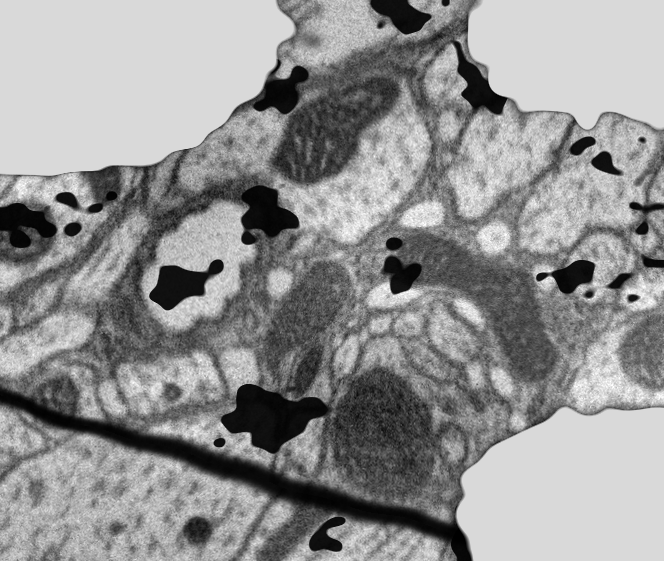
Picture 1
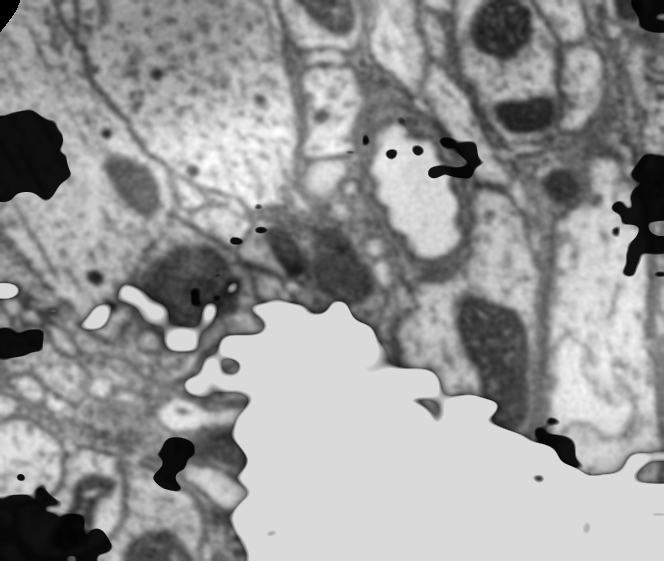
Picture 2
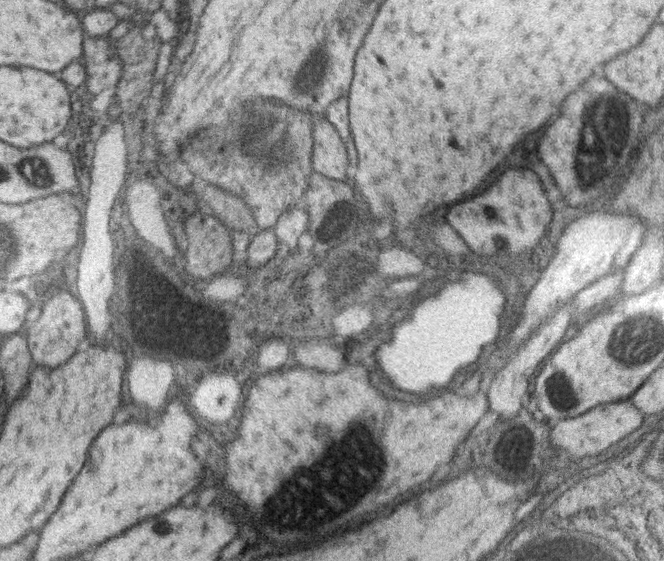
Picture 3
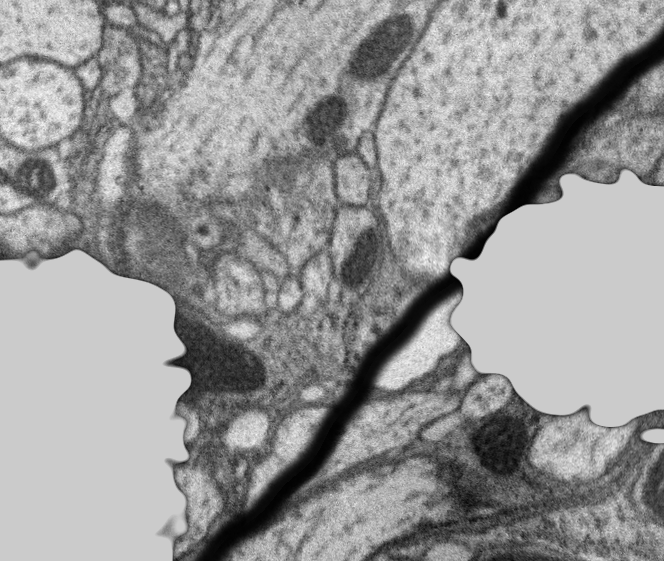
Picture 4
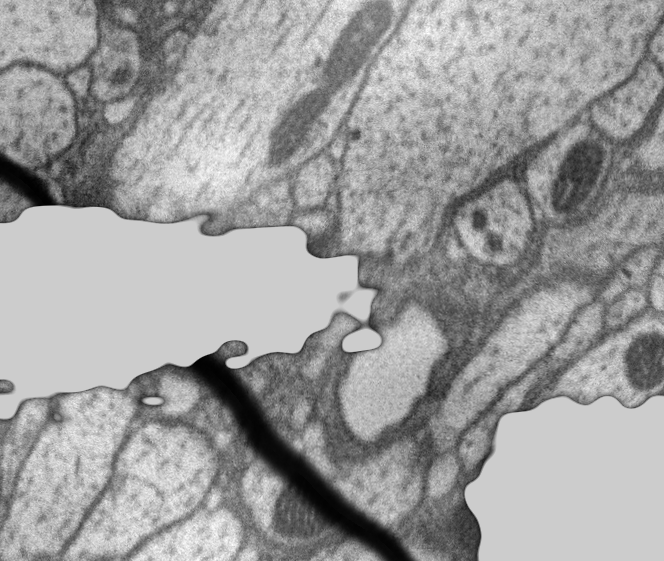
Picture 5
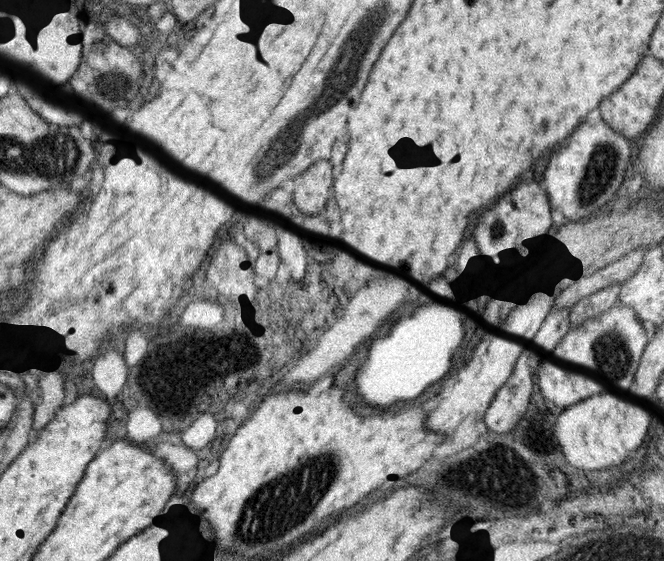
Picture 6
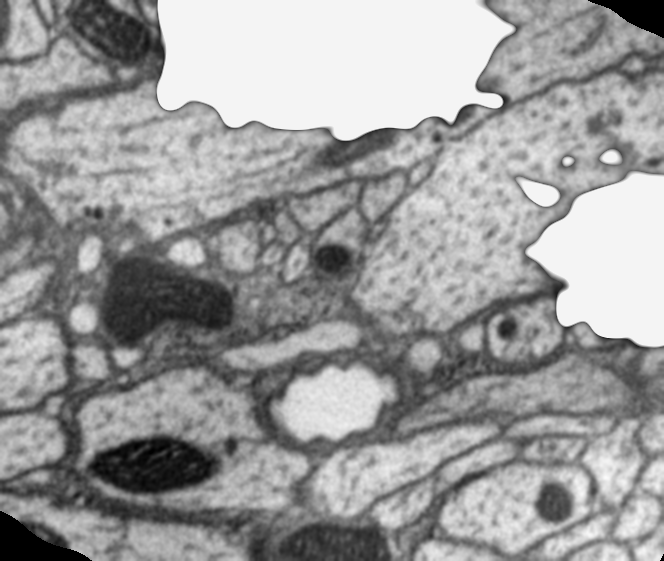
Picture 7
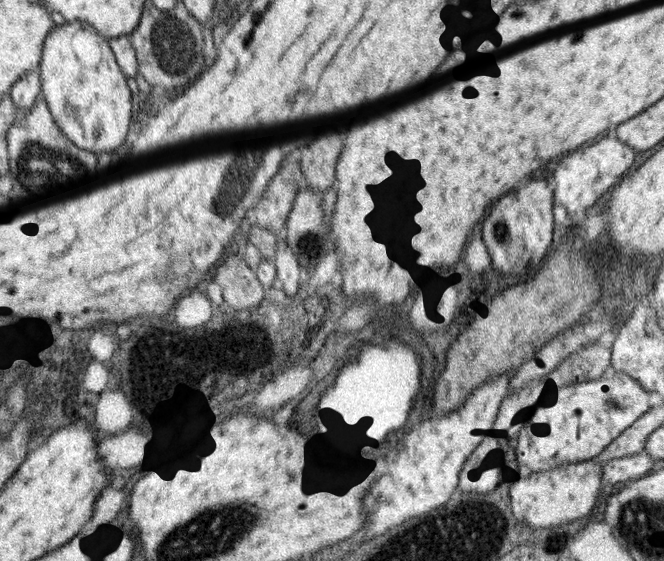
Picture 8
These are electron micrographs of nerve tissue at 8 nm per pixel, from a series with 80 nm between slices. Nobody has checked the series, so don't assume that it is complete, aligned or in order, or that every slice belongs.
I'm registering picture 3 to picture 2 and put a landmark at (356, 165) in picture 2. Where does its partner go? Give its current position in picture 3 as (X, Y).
(455, 257)

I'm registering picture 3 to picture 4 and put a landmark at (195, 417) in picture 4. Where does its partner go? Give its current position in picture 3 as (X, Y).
(161, 390)

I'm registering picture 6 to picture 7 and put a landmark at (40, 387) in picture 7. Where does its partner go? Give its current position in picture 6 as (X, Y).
(142, 509)

